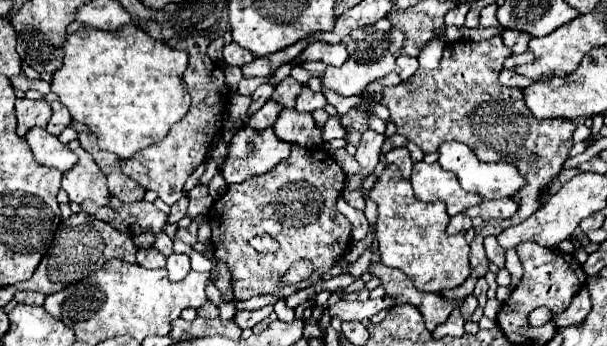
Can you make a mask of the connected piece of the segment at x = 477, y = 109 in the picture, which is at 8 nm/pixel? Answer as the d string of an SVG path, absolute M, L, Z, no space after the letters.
M499 36L483 42L451 42L445 46L439 68L419 68L409 84L387 86L381 96L381 104L391 112L397 132L415 142L423 152L435 152L445 140L457 140L467 144L481 162L513 164L527 180L527 184L513 196L519 208L509 220L481 224L479 230L475 228L475 240L471 242L469 254L471 276L461 286L441 292L445 298L465 298L473 292L475 282L489 270L489 260L483 250L485 236L497 236L501 230L527 220L541 206L543 190L557 178L571 148L571 134L575 130L573 122L565 122L563 118L537 122L537 118L529 114L529 108L523 106L523 90L505 88L499 84L503 60L509 56L511 50L501 42Z

